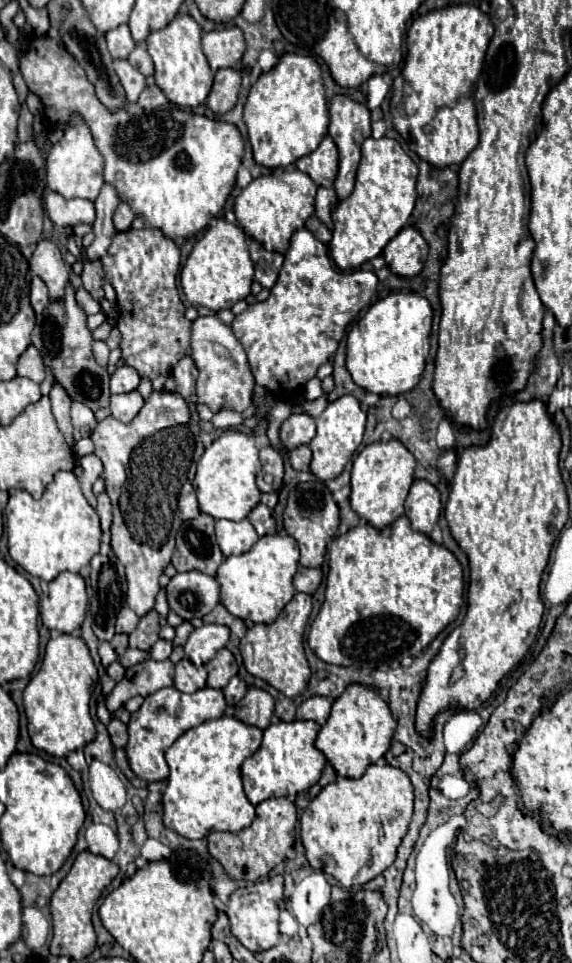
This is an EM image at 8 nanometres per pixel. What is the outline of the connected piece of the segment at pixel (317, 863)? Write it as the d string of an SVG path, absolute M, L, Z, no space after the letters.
M372 763L360 779L340 777L308 803L300 817L306 857L314 869L332 875L342 887L364 885L394 863L412 813L414 787L408 775L398 767Z

